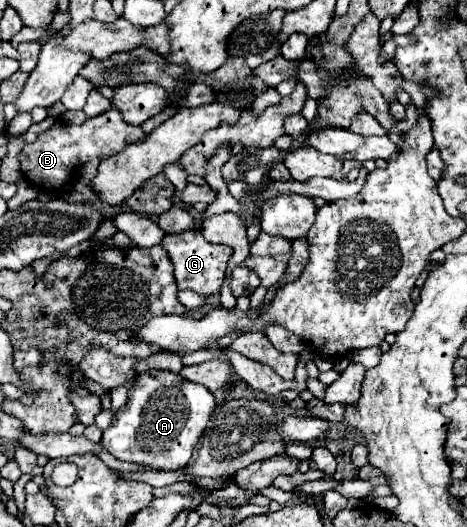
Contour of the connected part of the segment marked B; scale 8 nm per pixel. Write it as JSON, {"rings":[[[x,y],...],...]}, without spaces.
{"rings":[[[110,108],[100,116],[86,118],[84,124],[68,124],[64,120],[56,120],[52,128],[38,134],[38,138],[30,144],[24,144],[24,148],[18,154],[22,174],[28,182],[34,186],[48,190],[48,188],[60,188],[64,182],[68,182],[84,164],[88,164],[94,158],[108,158],[120,154],[128,144],[136,144],[144,140],[148,134],[140,126],[132,126],[124,122],[120,110]]]}

